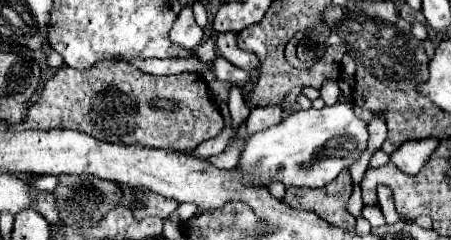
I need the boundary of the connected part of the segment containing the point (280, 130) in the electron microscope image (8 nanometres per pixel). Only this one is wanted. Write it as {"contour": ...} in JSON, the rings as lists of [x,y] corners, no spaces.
{"contour":[[[335,103],[331,107],[323,109],[307,109],[307,111],[293,111],[289,117],[285,117],[279,125],[263,129],[255,133],[253,137],[247,139],[245,151],[241,153],[237,169],[245,175],[245,179],[251,179],[253,185],[267,185],[269,179],[279,179],[283,185],[293,185],[293,187],[311,187],[319,189],[331,183],[341,169],[353,165],[353,161],[359,159],[359,155],[367,147],[367,123],[359,117],[353,115],[349,105]]]}

